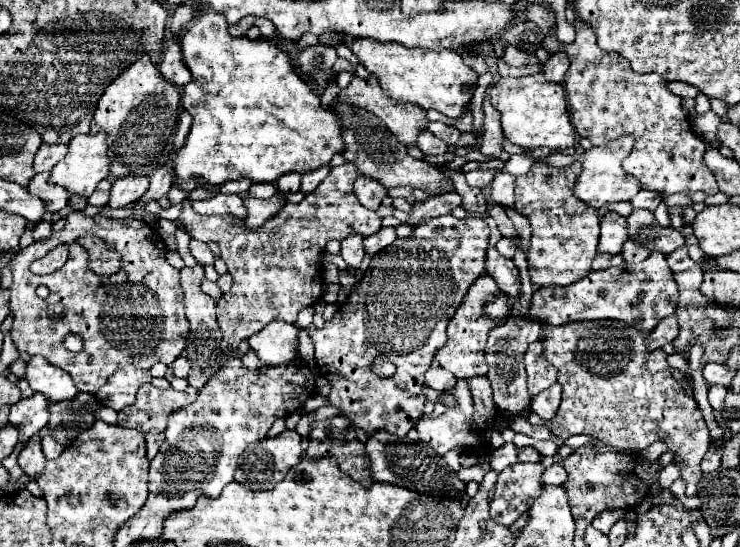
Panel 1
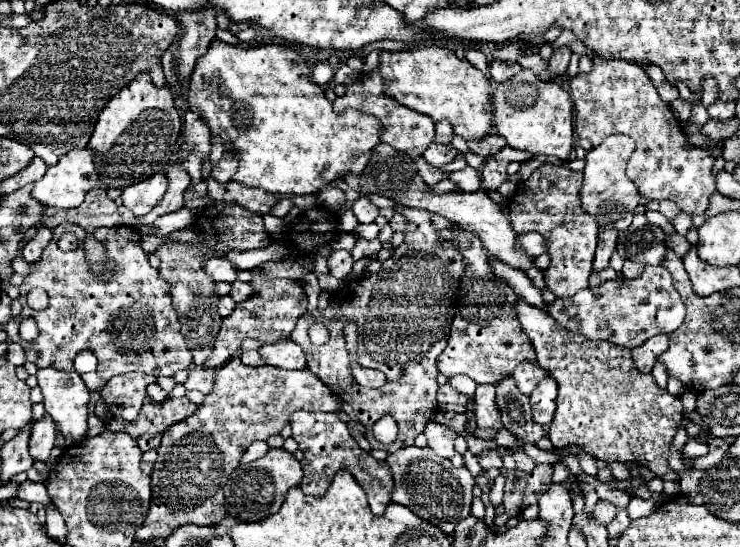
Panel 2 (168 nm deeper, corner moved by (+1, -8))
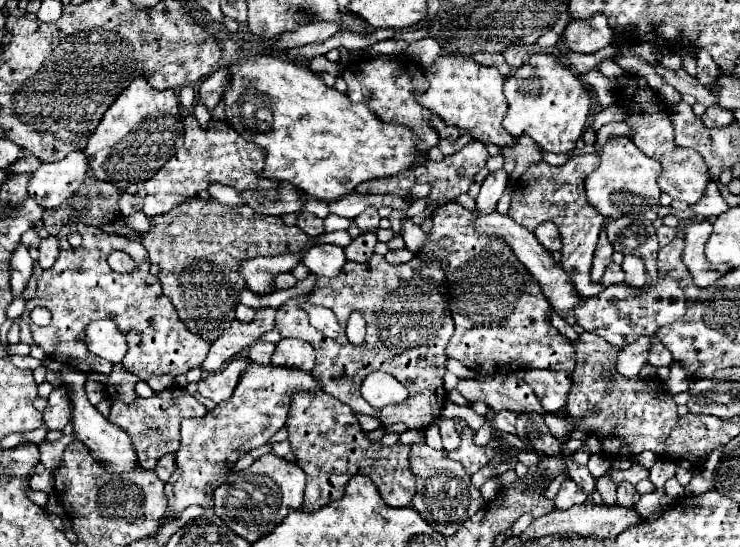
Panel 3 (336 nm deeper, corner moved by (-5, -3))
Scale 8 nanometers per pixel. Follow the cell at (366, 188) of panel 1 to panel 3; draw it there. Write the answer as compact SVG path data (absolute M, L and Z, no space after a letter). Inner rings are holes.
M371 206L371 208L365 208L365 212L355 218L355 224L359 226L361 232L377 232L379 220L381 220L381 218L379 218L379 214L377 214L377 208Z

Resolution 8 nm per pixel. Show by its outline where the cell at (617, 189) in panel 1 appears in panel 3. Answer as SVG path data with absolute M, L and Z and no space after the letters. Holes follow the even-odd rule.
M611 136L603 150L601 150L601 164L599 168L585 180L585 192L589 202L603 214L603 216L637 216L655 220L661 190L657 186L659 178L659 162L643 156L639 148L633 144L631 138L625 136Z

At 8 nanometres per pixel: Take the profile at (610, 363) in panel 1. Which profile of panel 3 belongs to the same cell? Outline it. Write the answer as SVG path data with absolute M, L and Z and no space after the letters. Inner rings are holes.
M583 332L579 342L573 344L577 352L577 364L573 370L573 388L567 398L565 416L571 416L575 420L577 430L595 434L609 458L633 458L645 450L661 456L665 440L679 420L677 404L665 390L665 384L661 380L643 378L623 380L615 372L615 352L619 352L619 348L615 348L601 336L595 336L593 332ZM603 372L611 372L611 376L601 378ZM607 388L611 388L611 392L605 392Z

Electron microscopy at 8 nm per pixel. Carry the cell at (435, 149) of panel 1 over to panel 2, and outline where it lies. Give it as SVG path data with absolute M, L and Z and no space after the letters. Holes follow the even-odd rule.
M431 143L425 153L423 159L433 165L433 167L443 167L447 163L451 163L455 157L459 155L457 149L453 149L453 145L439 145L439 143Z

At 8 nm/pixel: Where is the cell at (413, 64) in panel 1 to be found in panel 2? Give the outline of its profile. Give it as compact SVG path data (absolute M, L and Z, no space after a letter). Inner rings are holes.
M421 45L395 53L383 51L379 71L385 81L387 97L417 113L429 115L435 123L447 119L463 139L481 139L491 131L493 95L489 91L489 79L453 51L437 45Z

